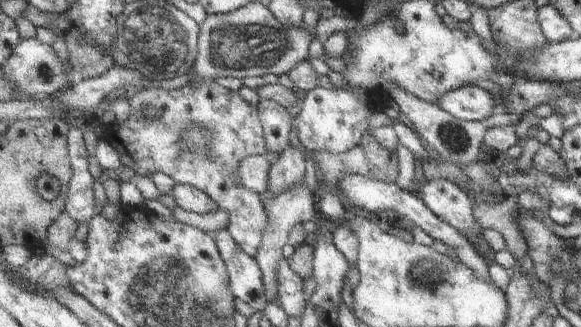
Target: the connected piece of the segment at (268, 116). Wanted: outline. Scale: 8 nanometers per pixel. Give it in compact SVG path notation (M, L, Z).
M259 100L258 112L265 132L267 152L276 152L278 156L292 144L293 116L286 106L274 100Z

